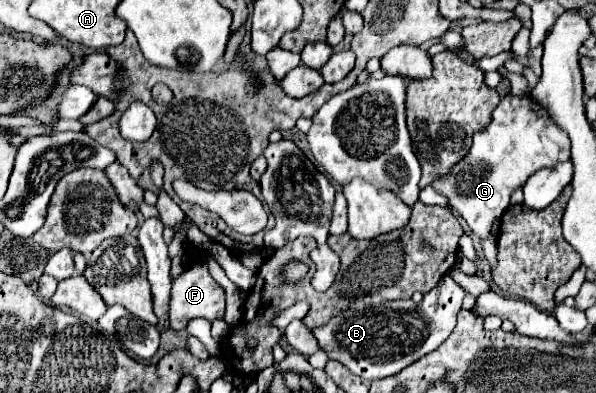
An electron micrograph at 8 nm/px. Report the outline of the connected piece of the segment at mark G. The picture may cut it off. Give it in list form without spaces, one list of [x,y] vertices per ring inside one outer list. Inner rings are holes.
[[[502,97],[494,109],[488,129],[474,135],[470,153],[454,167],[448,179],[432,183],[450,201],[468,227],[478,237],[488,237],[492,223],[510,207],[510,195],[522,187],[530,175],[538,169],[554,167],[560,161],[570,159],[570,139],[532,97]]]

